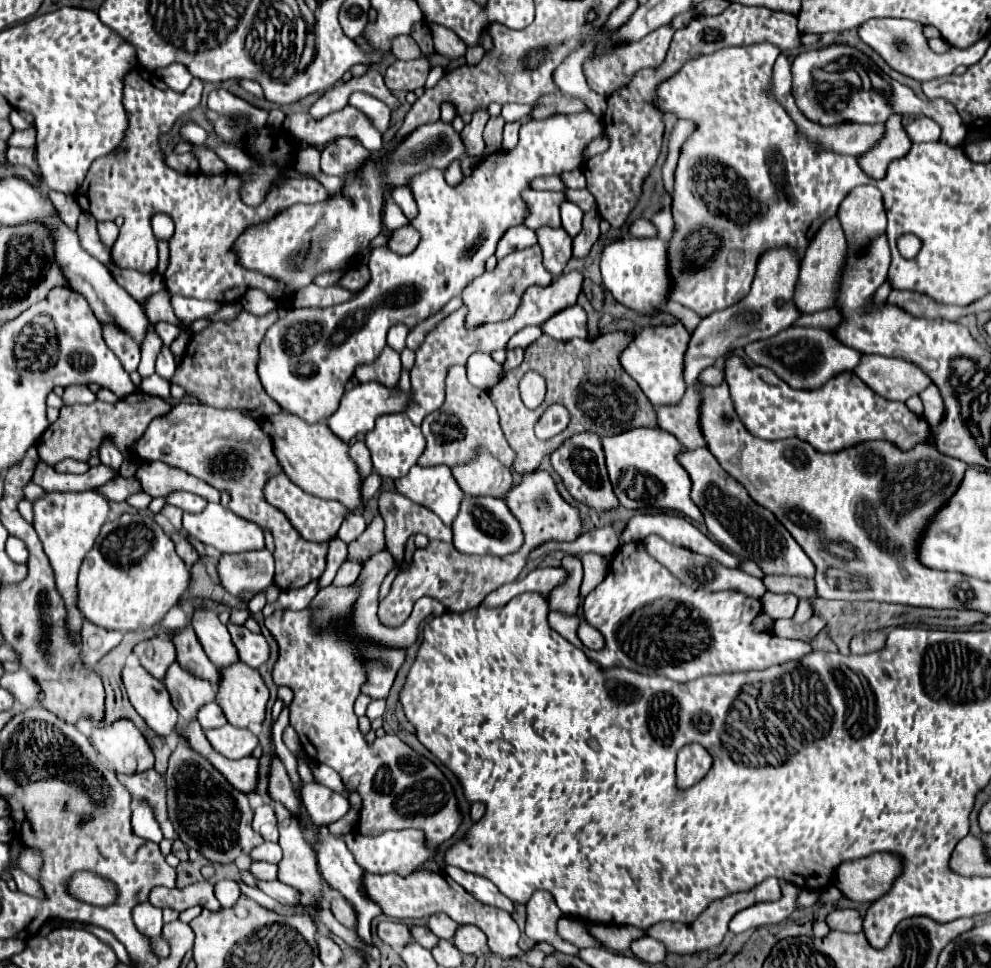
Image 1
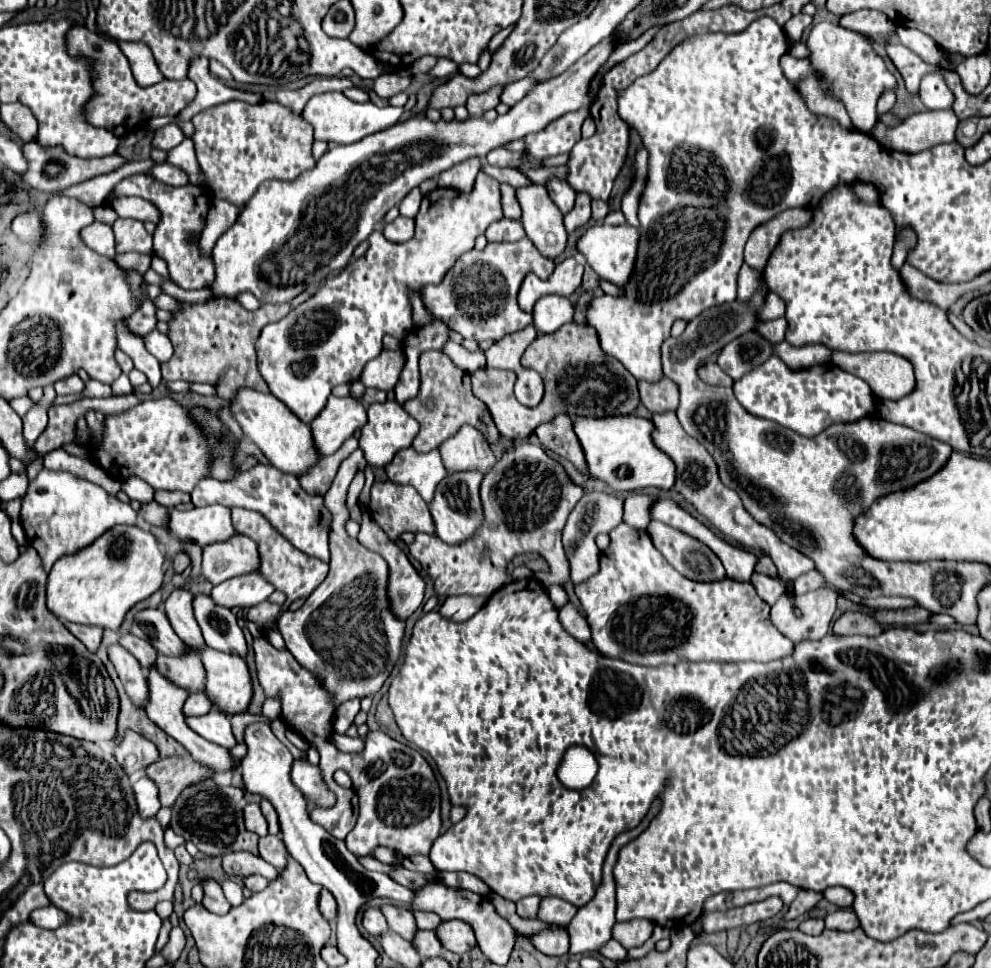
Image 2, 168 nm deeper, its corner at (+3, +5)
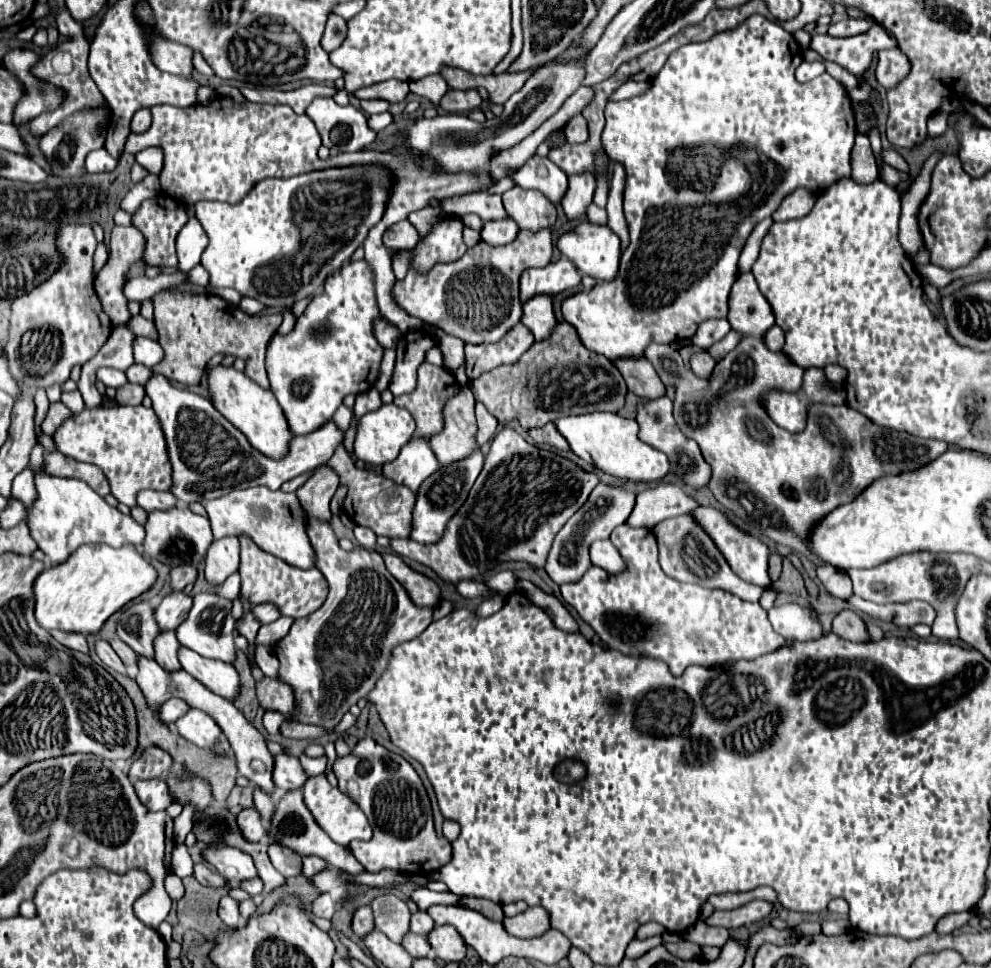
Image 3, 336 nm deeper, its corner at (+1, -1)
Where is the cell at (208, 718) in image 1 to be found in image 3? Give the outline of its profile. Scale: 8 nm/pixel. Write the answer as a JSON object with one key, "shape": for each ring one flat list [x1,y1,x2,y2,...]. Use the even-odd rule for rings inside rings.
{"shape":[[173,698,173,700,167,700,167,702,161,706,159,718,165,720,167,724,173,724,173,722,177,722,181,716,185,716,187,712,189,712,189,704,185,704,185,702,179,700,179,698]]}

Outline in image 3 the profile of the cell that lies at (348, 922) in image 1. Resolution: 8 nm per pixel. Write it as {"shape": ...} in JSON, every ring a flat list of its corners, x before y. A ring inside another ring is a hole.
{"shape":[[321,894,317,900,313,900,313,914,319,918,333,918,335,914,335,902,329,894]]}

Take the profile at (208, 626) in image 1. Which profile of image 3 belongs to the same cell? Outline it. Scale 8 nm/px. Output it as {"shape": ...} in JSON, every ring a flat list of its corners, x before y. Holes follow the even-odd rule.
{"shape":[[173,592,161,600,161,604,155,608,155,620,161,630,177,630,179,624,187,618,193,598,185,592]]}

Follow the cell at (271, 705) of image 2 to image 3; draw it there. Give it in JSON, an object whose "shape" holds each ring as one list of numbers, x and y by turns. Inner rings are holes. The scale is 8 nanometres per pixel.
{"shape":[[269,710,269,712,265,712,265,716,263,716,263,726,265,726,265,730,267,730,269,734,277,734,283,720,285,720,285,718,283,718,279,712]]}

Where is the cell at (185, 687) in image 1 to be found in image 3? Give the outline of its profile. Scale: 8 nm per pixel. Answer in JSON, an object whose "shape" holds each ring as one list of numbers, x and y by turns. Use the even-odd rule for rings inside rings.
{"shape":[[161,632,155,640,155,662,169,672,177,672,181,670,177,652,179,652,181,644,175,636,175,632]]}

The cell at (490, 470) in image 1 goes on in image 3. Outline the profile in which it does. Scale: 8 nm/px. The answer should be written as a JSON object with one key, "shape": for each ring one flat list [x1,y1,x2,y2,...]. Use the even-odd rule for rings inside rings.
{"shape":[[461,388,461,396,455,396,445,406,445,428,439,436,433,436,429,440,431,450,435,452,441,466,465,460,475,450,479,450,479,444,475,440,477,436,477,424,475,424,475,400,473,394,469,394,469,388]]}

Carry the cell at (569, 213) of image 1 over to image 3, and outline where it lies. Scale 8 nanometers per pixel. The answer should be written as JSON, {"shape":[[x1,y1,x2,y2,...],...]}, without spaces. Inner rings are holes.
{"shape":[[531,156,517,174,511,176,521,188,539,190,545,194,553,204,559,204,567,192,567,176,557,168,549,158]]}

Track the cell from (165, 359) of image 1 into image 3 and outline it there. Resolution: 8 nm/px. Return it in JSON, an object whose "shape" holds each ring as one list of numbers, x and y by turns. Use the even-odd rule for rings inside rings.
{"shape":[[145,336,135,340,133,350,135,350,135,362,145,364,149,368,153,368,155,364,159,364,165,358,161,344,157,340,151,340,151,338,145,338]]}

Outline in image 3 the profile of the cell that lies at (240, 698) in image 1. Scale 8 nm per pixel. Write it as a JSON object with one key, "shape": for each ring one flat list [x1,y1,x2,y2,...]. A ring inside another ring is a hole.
{"shape":[[189,648,179,650,179,662,185,672,195,676,203,686,207,686,217,696,223,696,227,700,237,698,241,684,239,684,239,672,235,670,233,664,203,658]]}

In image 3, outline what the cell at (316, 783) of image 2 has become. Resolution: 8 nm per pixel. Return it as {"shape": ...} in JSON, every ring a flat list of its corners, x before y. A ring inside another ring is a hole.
{"shape":[[279,754,277,756,277,768,273,770,273,780,275,780,279,792,285,794,285,792,303,788,305,782,309,780,309,776,301,768,299,758,289,756,289,754]]}

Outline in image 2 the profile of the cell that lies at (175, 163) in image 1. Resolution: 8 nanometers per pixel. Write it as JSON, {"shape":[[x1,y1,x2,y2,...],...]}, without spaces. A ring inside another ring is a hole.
{"shape":[[29,142,25,144,23,148,23,154,29,162,29,170,23,174,23,180,29,184,29,186,35,186,37,190,43,190,43,192,61,192,73,184,79,184,79,182,85,182,93,176,99,176,99,174,107,174,115,168,119,168,123,162,121,156,113,154,113,156,107,156,107,158,75,158,75,156,69,156,65,150,59,150,59,146,39,146,39,142]]}

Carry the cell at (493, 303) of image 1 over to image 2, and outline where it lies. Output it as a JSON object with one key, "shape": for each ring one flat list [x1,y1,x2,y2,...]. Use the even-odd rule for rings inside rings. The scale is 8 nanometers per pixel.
{"shape":[[529,238,519,242,489,242,485,250,471,250,451,266,443,282,423,286,421,298,429,312,443,320,451,330,459,332,463,338,499,340,505,334,519,332,531,324,531,314,519,310,517,292,523,278,535,272,539,278,549,278,555,264,551,258,543,258],[501,276,505,280,505,296,501,298]]}

